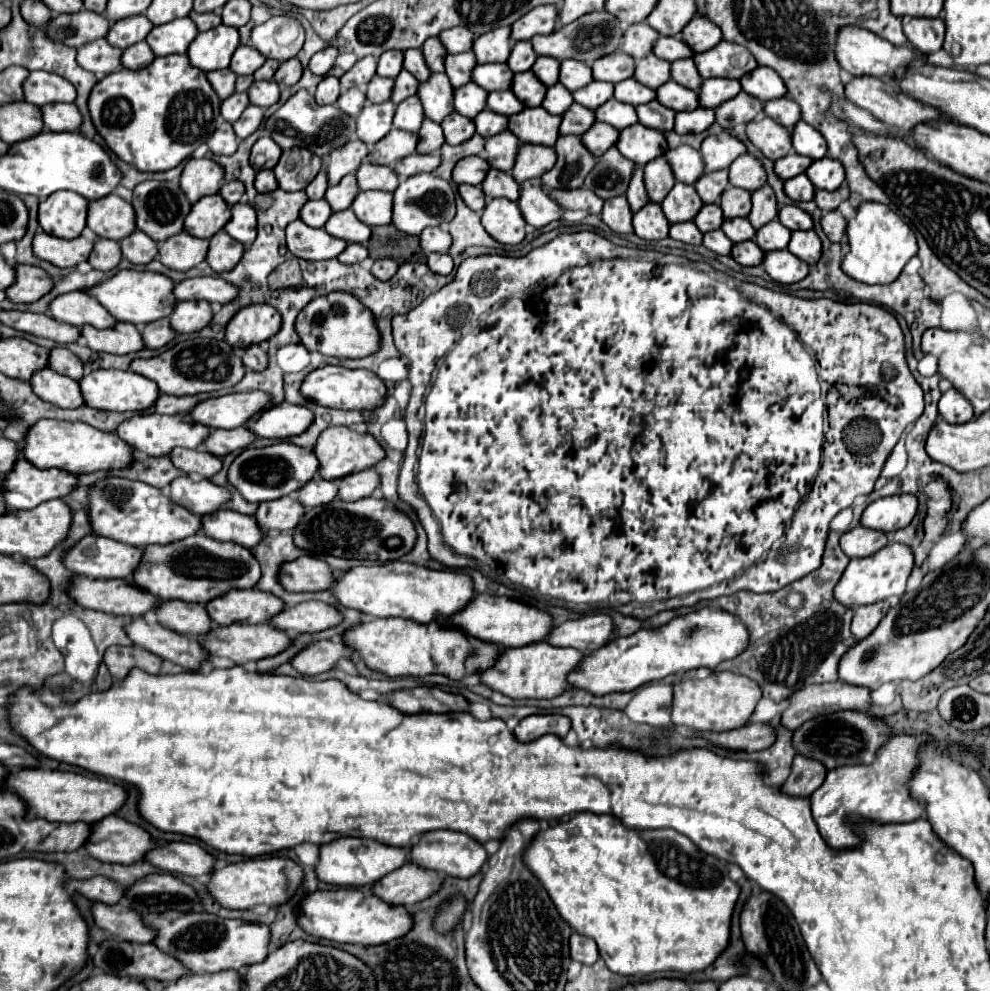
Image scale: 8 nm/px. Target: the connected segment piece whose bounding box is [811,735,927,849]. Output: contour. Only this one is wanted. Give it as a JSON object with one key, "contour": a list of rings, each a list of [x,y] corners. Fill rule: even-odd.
{"contour":[[[895,735],[889,739],[881,749],[875,753],[875,761],[869,765],[845,765],[831,769],[823,781],[823,785],[811,795],[811,811],[813,819],[819,827],[821,837],[833,847],[833,849],[843,849],[843,847],[855,847],[859,839],[851,831],[851,823],[847,821],[849,815],[865,817],[865,819],[877,819],[881,823],[909,823],[925,815],[925,805],[921,801],[915,801],[909,793],[909,781],[913,773],[919,767],[919,753],[925,749],[927,739],[921,735]]]}

